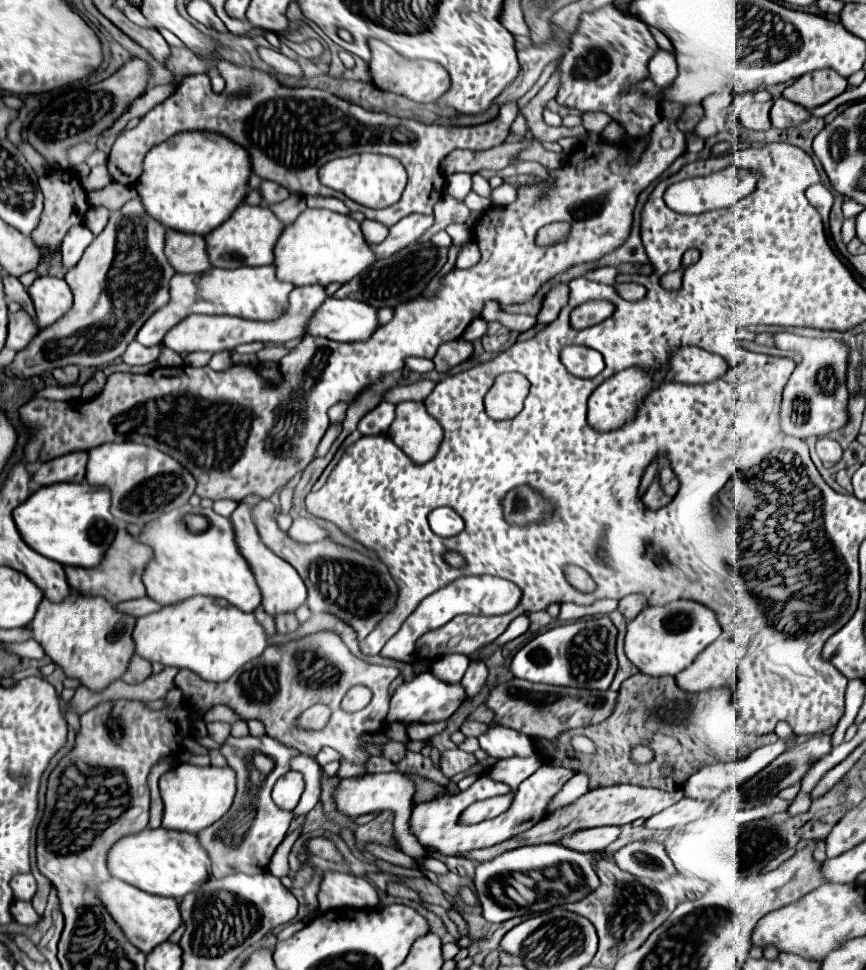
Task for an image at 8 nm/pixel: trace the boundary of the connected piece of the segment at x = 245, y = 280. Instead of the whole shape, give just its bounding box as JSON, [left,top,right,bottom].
[137,266,293,346]

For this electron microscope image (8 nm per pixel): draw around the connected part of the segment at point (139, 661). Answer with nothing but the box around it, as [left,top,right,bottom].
[121,656,151,684]

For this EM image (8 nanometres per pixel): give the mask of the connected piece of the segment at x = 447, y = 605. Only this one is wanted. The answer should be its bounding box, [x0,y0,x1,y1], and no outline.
[381,576,521,662]

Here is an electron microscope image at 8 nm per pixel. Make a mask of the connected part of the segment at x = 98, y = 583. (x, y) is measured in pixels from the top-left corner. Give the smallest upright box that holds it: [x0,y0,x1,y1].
[65,526,153,604]

